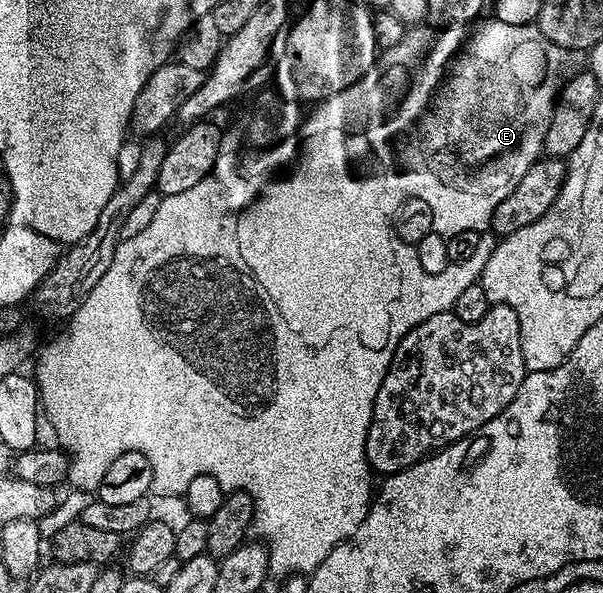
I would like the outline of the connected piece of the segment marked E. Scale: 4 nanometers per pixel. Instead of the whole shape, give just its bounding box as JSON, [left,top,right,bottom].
[34,17,581,576]

